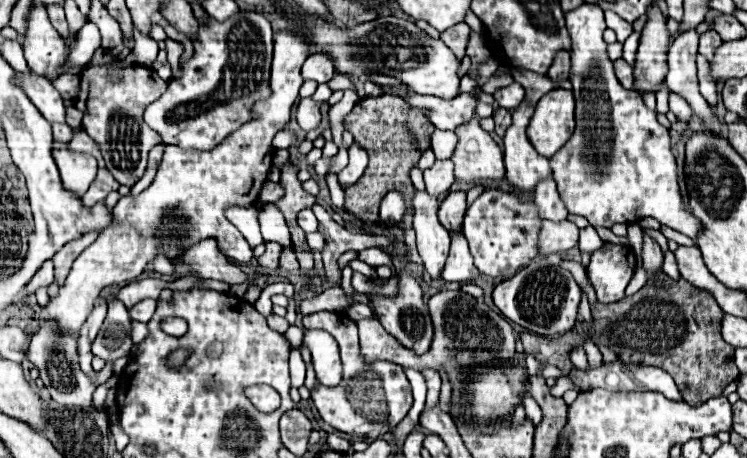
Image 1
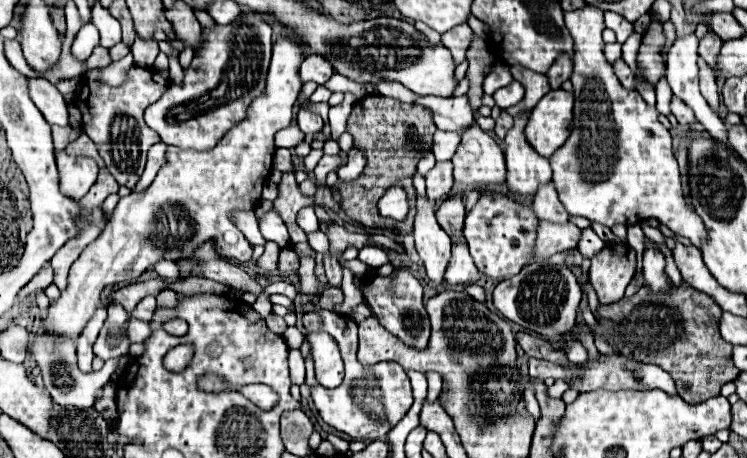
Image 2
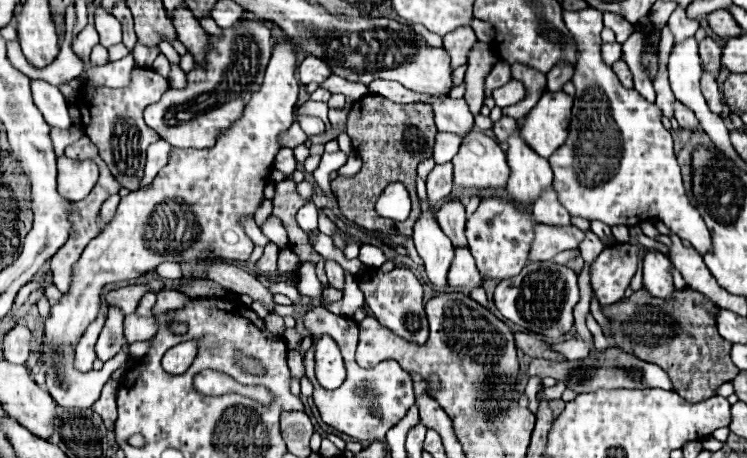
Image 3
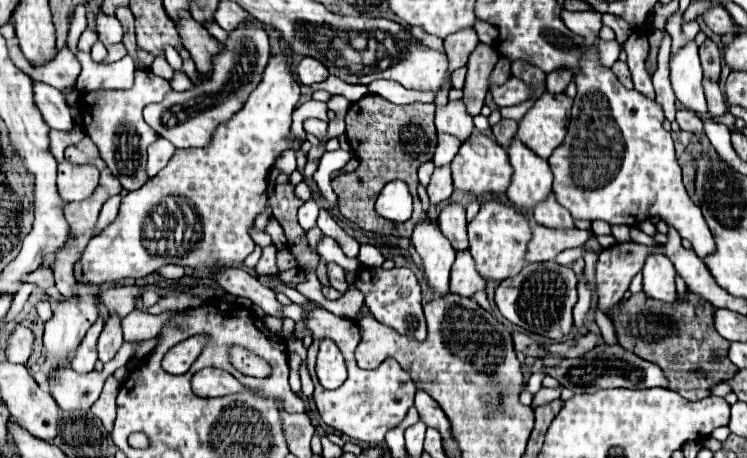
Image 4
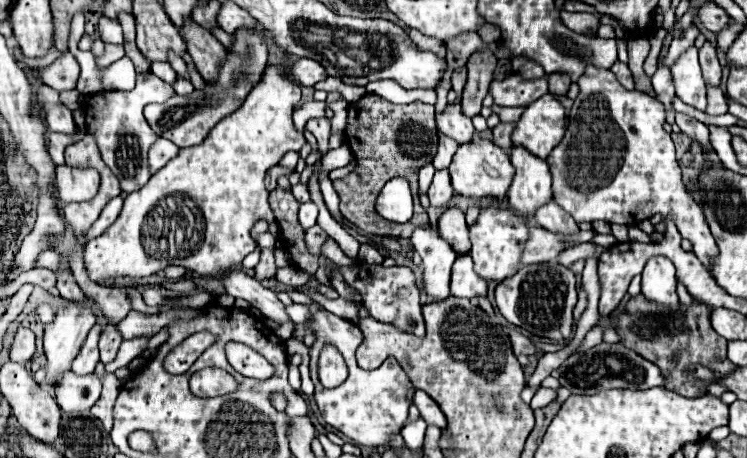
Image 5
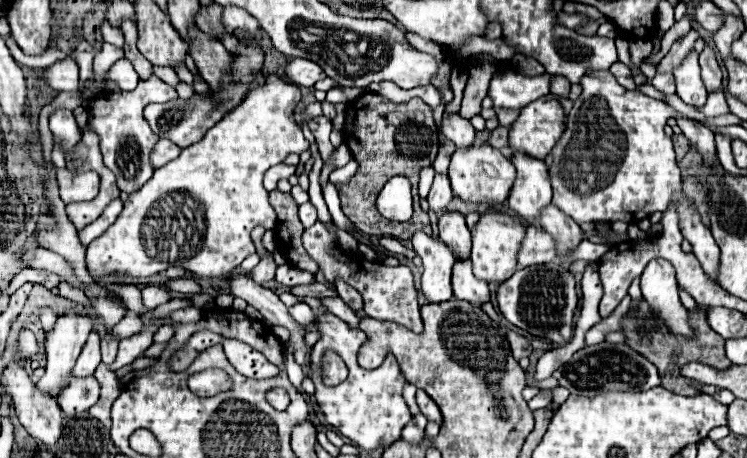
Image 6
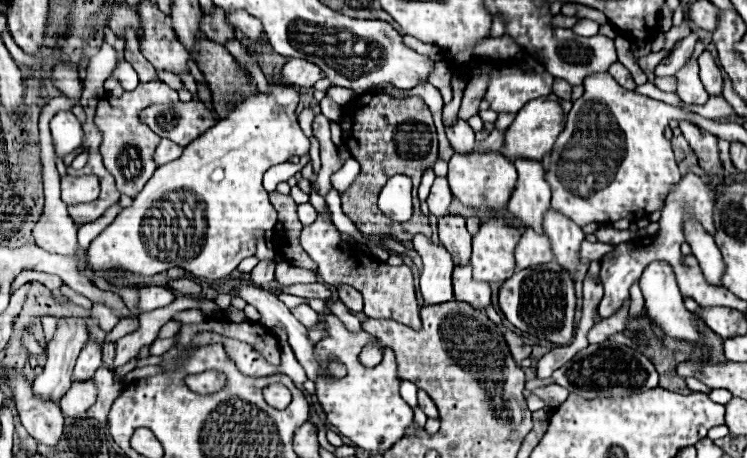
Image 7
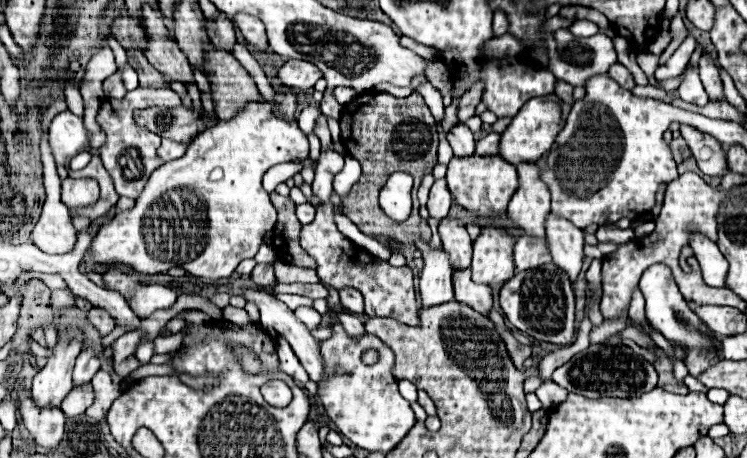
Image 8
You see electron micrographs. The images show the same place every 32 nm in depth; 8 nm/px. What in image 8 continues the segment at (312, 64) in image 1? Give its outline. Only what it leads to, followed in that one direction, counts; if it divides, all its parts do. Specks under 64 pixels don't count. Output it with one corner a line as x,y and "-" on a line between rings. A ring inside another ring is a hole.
288,60
278,72
278,78
284,86
298,90
312,88
322,76
324,74
320,74
318,66
312,66
312,62
304,62
304,60

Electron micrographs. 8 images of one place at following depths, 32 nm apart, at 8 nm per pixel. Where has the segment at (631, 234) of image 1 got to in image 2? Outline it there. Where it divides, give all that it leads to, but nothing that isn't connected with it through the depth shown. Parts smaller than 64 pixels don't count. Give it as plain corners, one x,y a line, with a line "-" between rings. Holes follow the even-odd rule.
640,224
627,227
627,244
632,247
637,254
637,271
642,270
642,257
645,248
643,242
644,237

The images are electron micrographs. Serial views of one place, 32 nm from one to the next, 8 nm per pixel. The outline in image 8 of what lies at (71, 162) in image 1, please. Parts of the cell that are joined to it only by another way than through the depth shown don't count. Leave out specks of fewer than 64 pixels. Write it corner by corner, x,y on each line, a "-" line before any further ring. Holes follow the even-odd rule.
64,178
62,180
62,202
68,208
88,206
98,198
98,182
94,178

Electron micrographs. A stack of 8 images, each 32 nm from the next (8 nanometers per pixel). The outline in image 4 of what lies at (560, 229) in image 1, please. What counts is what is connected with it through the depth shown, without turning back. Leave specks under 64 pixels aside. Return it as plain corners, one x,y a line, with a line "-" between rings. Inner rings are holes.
534,224
532,240
530,240
528,252
526,252
526,262
532,264
532,262
554,260
556,254
560,254
562,250
582,246
582,242
586,242
588,236
590,236
590,232
578,230
578,228
554,230
554,228

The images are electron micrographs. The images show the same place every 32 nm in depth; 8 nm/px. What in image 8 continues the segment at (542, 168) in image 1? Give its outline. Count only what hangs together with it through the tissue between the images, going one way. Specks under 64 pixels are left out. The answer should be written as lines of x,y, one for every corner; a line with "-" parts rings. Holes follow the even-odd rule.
520,162
516,168
520,184
508,204
508,216
524,234
544,238
544,220
550,212
550,190
540,180
536,162

